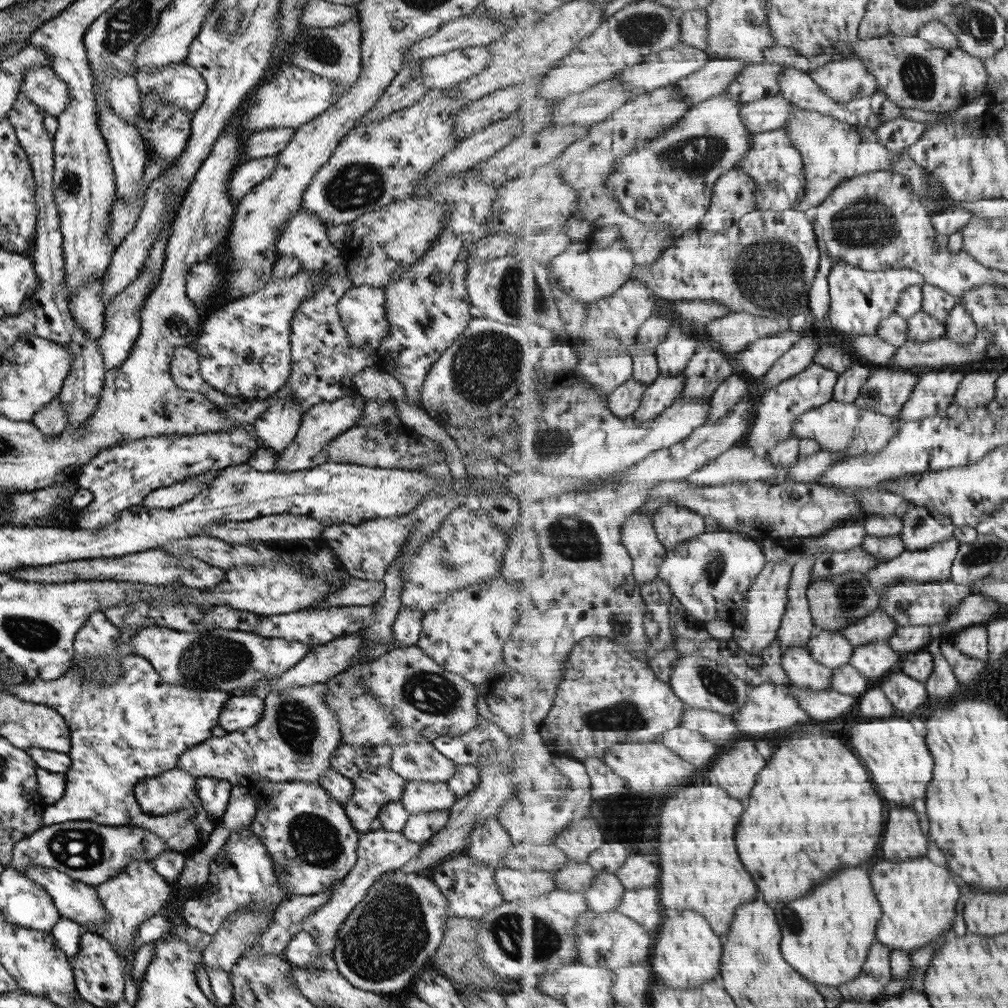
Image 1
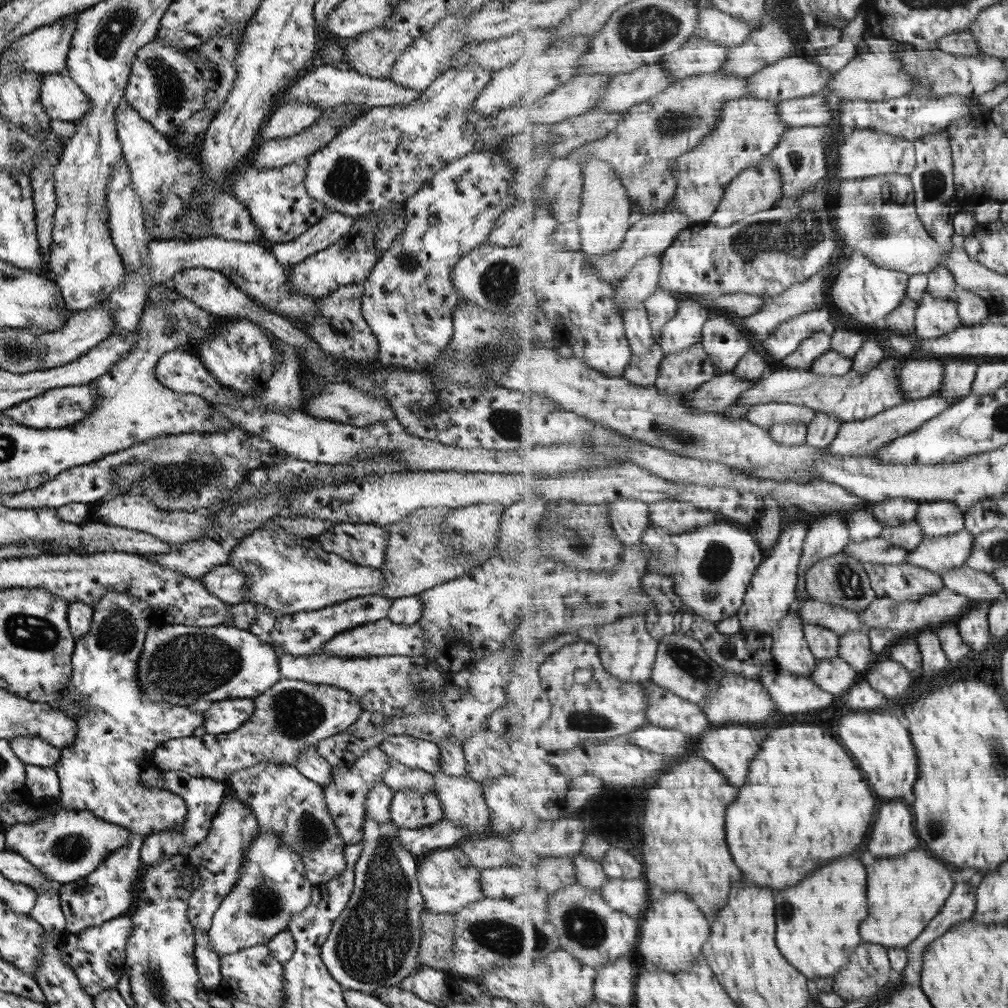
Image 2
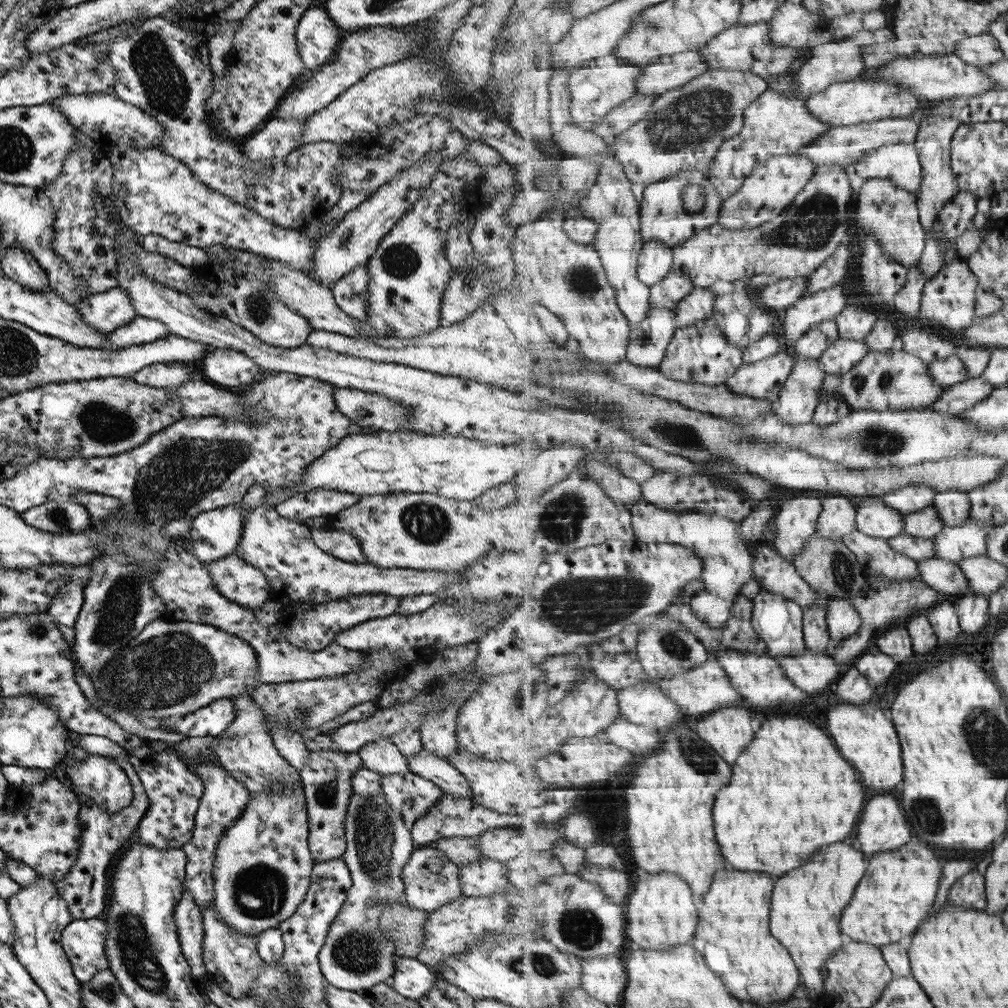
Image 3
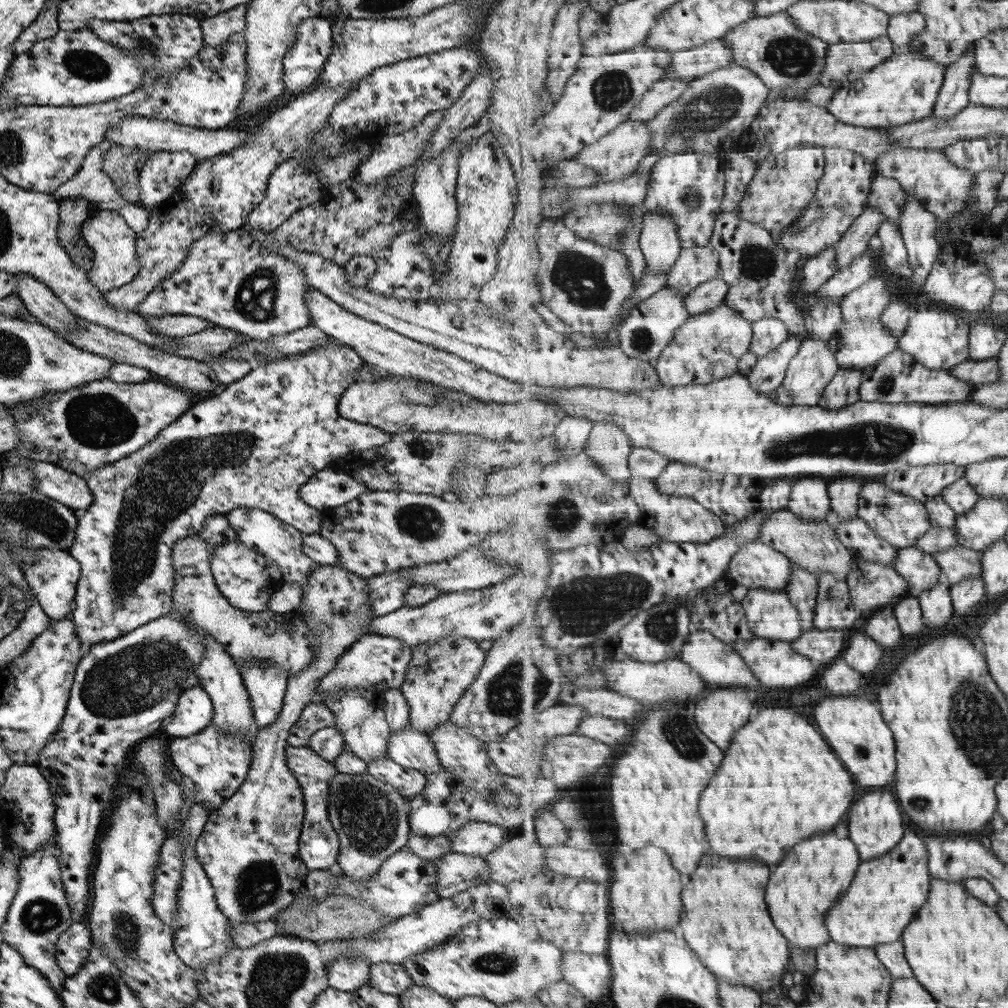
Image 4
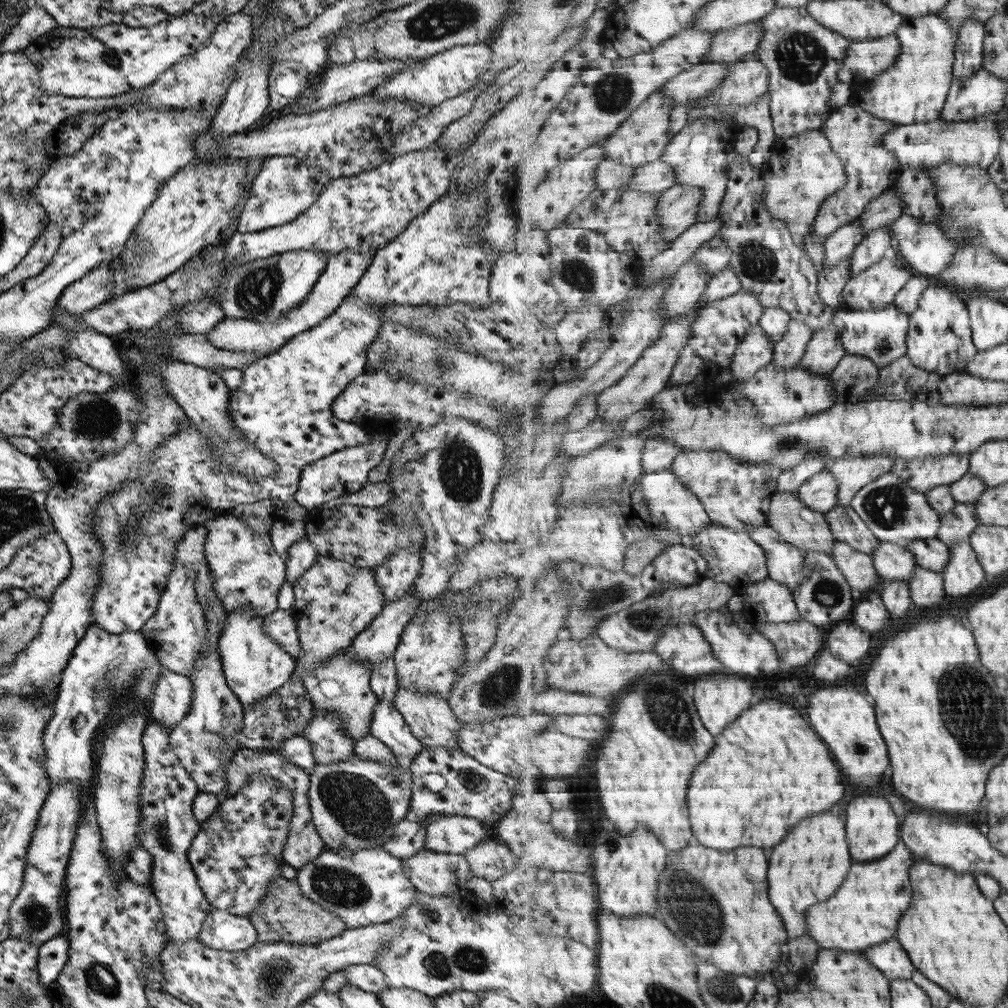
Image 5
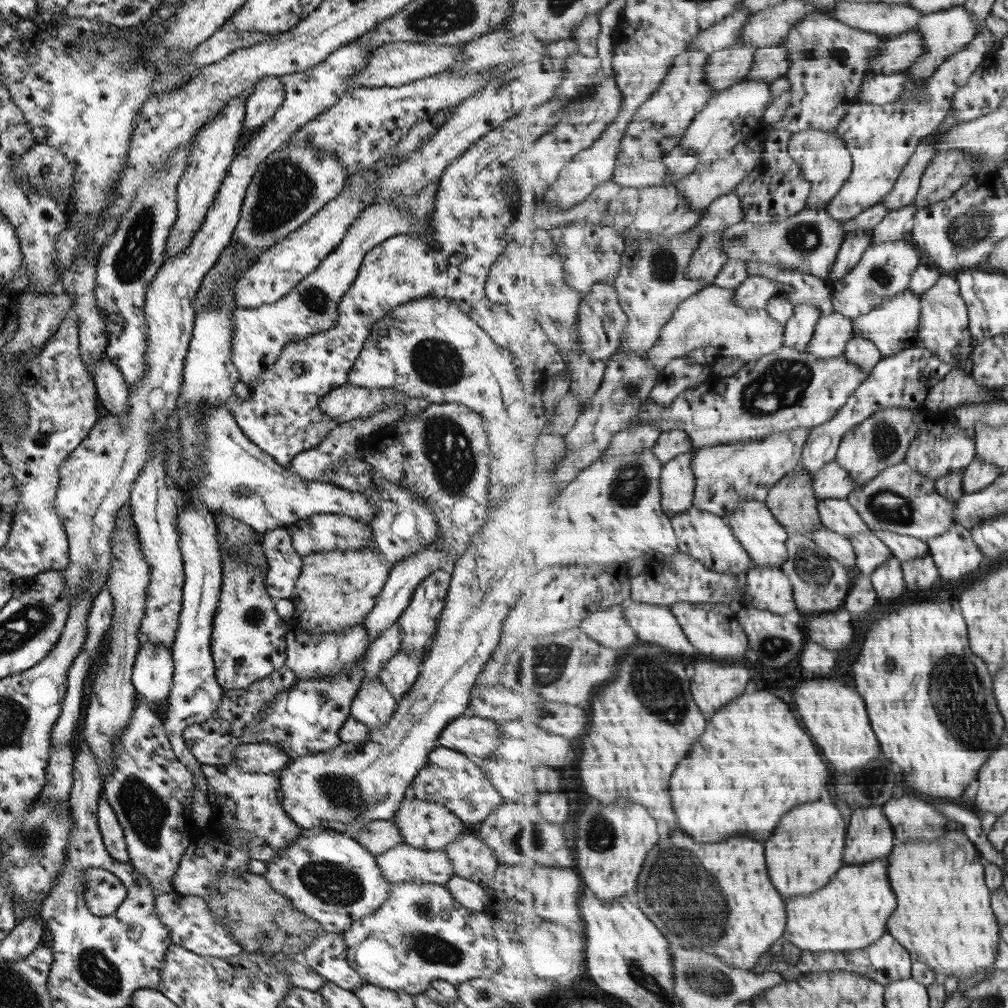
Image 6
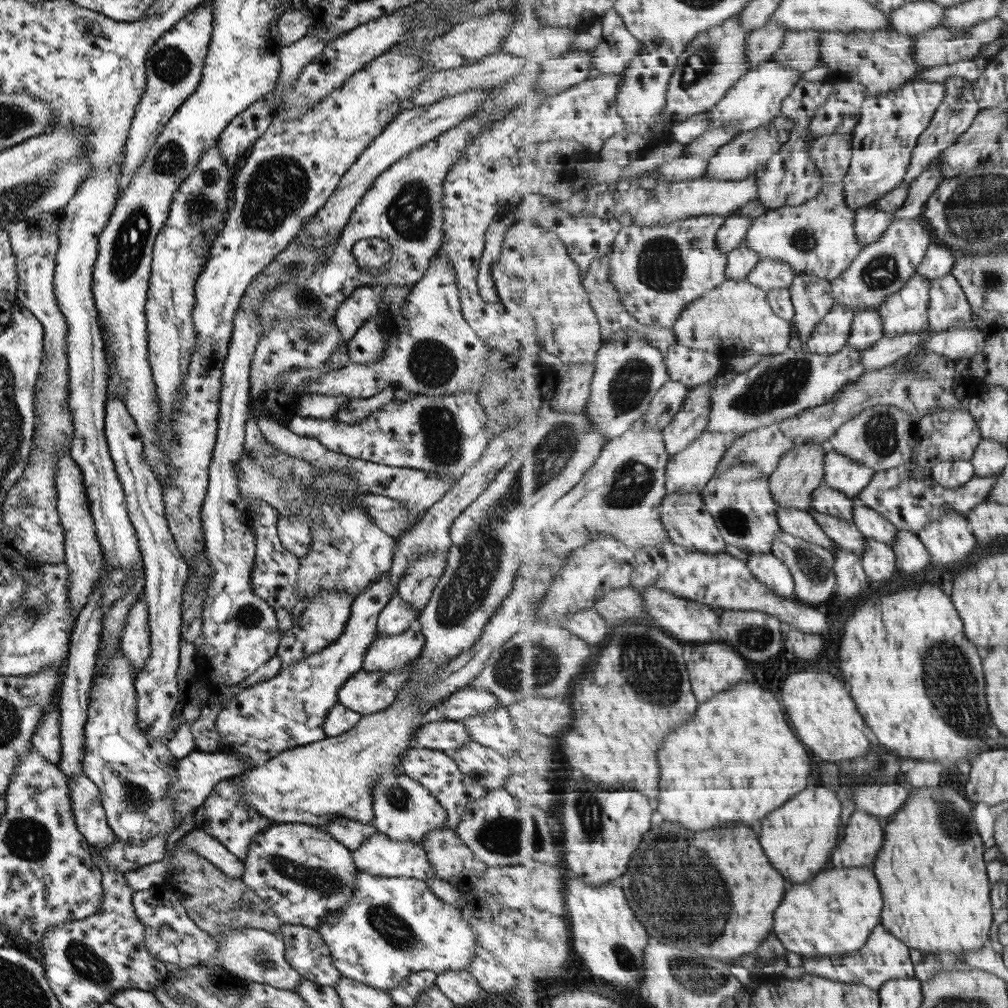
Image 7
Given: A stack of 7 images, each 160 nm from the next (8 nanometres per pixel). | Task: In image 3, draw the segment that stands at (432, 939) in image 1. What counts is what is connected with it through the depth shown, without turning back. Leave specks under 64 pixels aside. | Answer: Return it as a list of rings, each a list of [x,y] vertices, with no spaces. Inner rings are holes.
[[[381,792],[372,795],[353,793],[347,801],[343,828],[346,847],[341,857],[349,871],[351,886],[339,913],[329,926],[324,946],[319,950],[318,968],[326,984],[341,990],[358,992],[371,989],[381,982],[388,982],[393,976],[394,960],[397,958],[394,954],[395,945],[391,937],[387,938],[379,933],[379,916],[382,915],[383,908],[389,904],[396,904],[399,907],[405,903],[400,872],[415,844],[411,840],[410,830],[407,830],[406,824],[403,824],[399,813],[392,810]]]

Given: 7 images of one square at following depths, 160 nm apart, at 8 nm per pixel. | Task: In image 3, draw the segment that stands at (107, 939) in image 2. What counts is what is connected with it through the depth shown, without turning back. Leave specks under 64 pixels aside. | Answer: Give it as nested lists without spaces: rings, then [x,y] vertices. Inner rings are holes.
[[[96,917],[72,920],[61,932],[61,948],[79,984],[89,982],[99,970],[109,970],[105,956],[105,930],[103,920]]]

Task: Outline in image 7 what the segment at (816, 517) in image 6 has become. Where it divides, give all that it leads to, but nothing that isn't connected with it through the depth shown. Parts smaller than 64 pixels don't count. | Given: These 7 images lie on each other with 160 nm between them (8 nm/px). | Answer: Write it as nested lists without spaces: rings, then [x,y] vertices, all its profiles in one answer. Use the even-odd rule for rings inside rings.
[[[803,444],[803,446],[795,446],[781,458],[779,468],[770,476],[771,494],[774,496],[778,506],[783,508],[797,508],[801,510],[809,510],[814,506],[814,492],[819,489],[825,474],[825,456],[829,452],[828,444]]]

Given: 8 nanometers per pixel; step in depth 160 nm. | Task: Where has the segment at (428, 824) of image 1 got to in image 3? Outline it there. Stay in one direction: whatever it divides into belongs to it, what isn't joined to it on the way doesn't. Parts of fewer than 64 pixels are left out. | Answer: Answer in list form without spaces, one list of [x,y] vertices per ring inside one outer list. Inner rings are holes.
[[[409,772],[380,777],[380,792],[392,810],[399,813],[407,830],[442,795],[436,784]]]

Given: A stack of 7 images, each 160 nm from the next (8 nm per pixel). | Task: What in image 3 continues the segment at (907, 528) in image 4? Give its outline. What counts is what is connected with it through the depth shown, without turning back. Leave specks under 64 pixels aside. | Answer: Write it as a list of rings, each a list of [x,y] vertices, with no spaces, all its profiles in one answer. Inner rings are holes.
[[[883,497],[862,498],[856,501],[858,529],[872,537],[891,539],[904,532],[906,516],[889,508]]]

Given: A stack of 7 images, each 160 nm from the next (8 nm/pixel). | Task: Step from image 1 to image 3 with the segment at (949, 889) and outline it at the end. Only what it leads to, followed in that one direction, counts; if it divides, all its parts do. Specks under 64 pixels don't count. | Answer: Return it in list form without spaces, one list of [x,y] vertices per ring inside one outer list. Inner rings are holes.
[[[916,839],[897,850],[874,855],[868,864],[867,876],[863,876],[851,906],[843,912],[843,935],[881,948],[905,943],[933,911],[943,874],[943,859],[937,858],[928,843]]]

